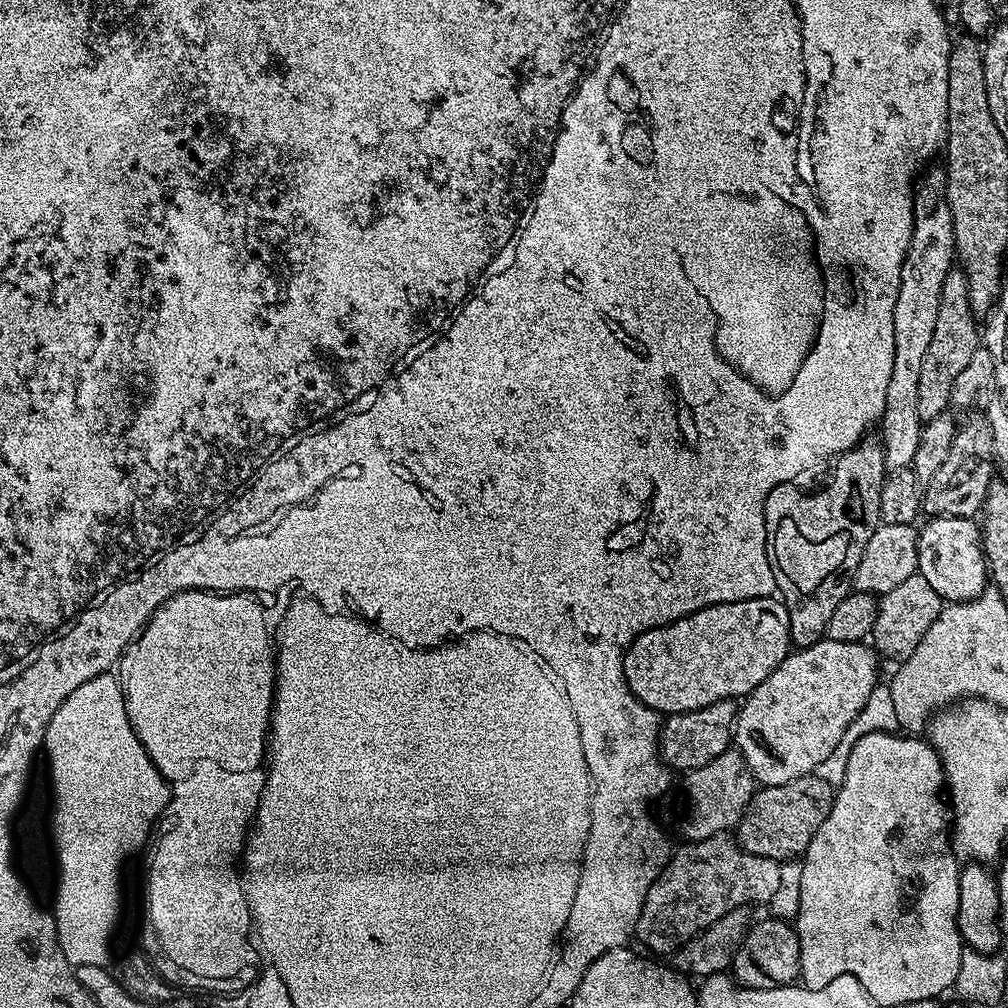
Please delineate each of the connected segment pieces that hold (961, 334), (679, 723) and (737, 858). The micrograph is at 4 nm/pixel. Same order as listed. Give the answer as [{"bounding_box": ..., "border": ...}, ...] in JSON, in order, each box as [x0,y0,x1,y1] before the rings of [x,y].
[{"bounding_box":[918,270,982,422],"border":[[[952,270],[942,286],[941,306],[938,311],[938,322],[935,323],[934,338],[923,359],[922,374],[919,375],[918,410],[921,421],[927,422],[941,417],[950,398],[953,399],[952,388],[962,370],[974,357],[974,352],[982,347],[982,328],[977,317],[973,315],[968,282],[963,271]]]},{"bounding_box":[660,700,736,774],"border":[[[719,700],[697,712],[677,712],[663,721],[660,730],[660,755],[669,769],[681,768],[684,774],[714,762],[723,752],[729,751],[736,726],[736,700]]]},{"bounding_box":[635,835,780,953],"border":[[[731,835],[711,836],[705,840],[685,843],[683,846],[685,848],[677,847],[673,851],[656,881],[648,888],[636,923],[635,939],[640,939],[652,952],[675,953],[685,940],[706,931],[718,918],[741,906],[753,906],[759,900],[771,901],[774,890],[778,890],[780,864],[770,858],[748,853]]]}]

